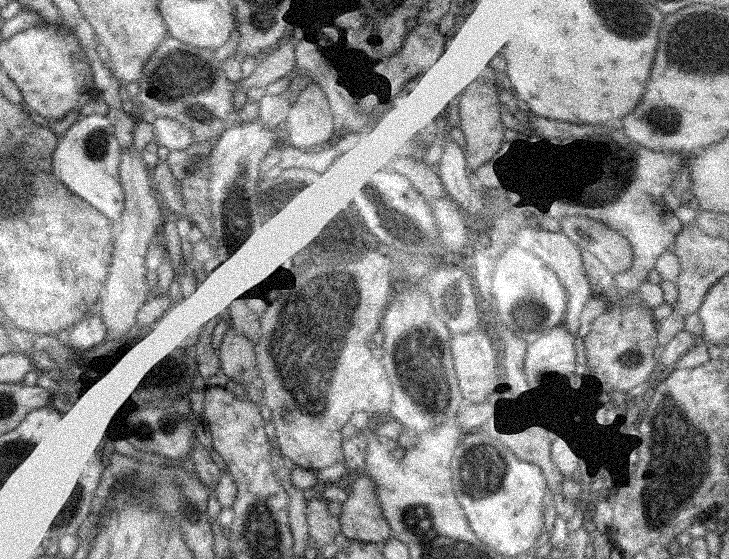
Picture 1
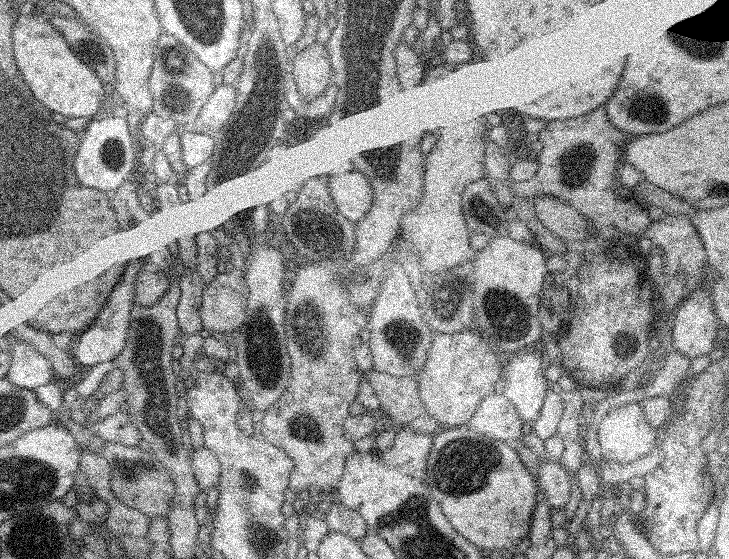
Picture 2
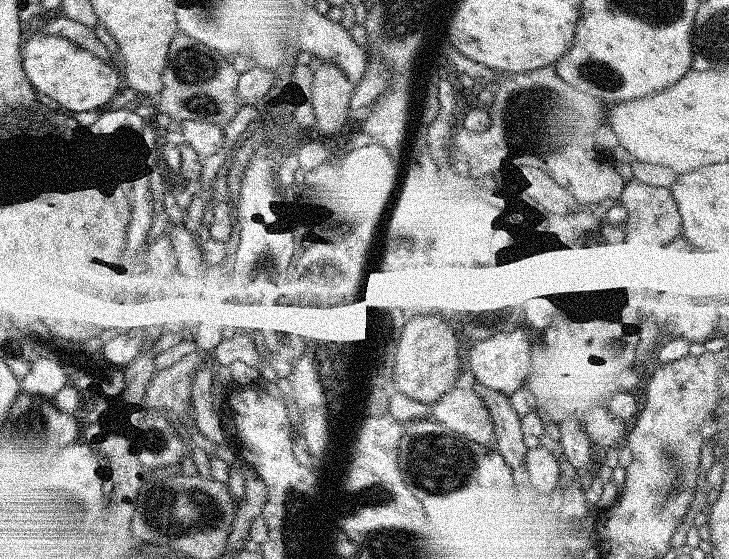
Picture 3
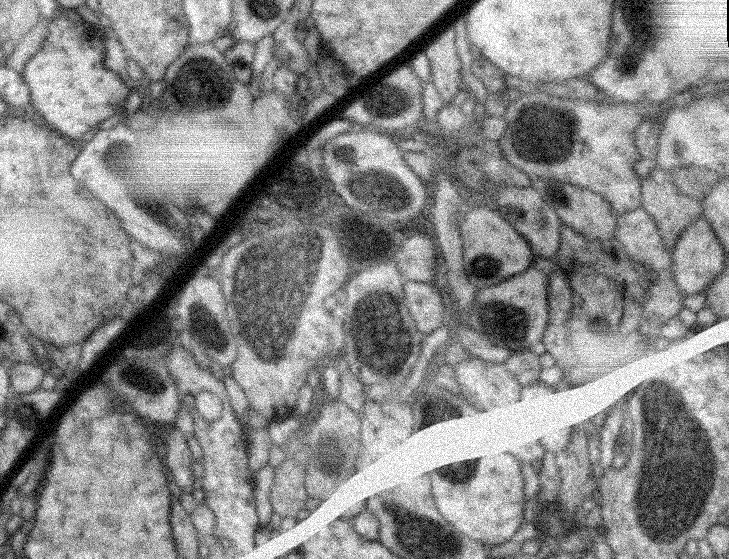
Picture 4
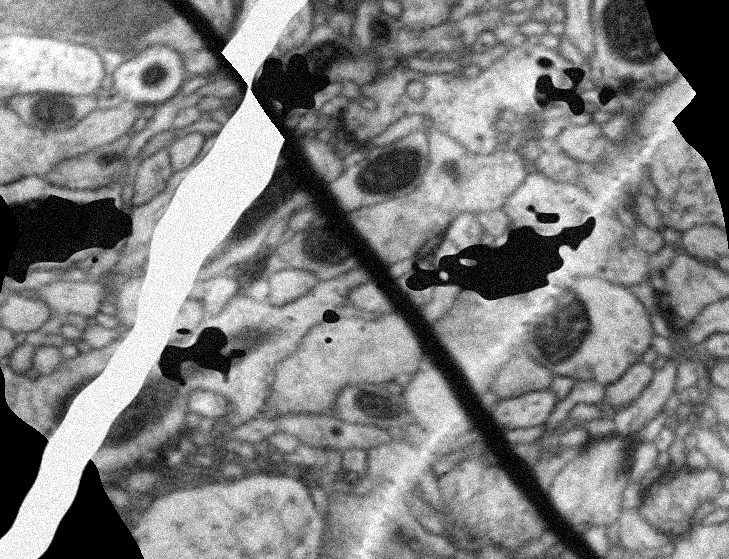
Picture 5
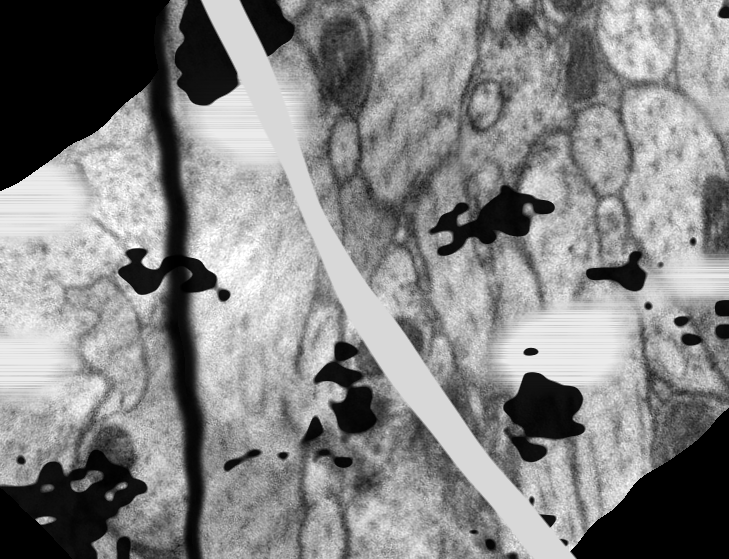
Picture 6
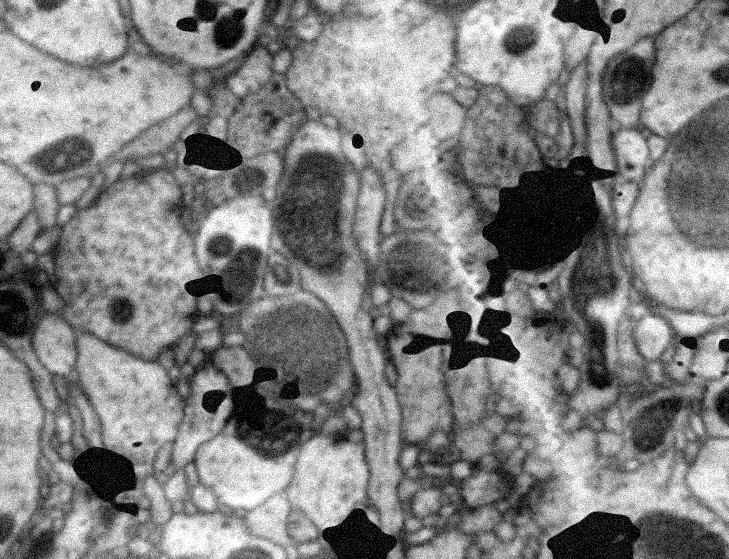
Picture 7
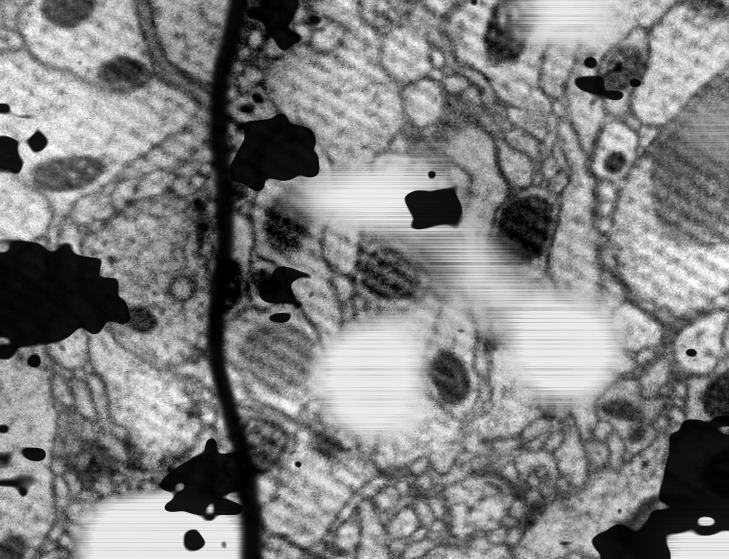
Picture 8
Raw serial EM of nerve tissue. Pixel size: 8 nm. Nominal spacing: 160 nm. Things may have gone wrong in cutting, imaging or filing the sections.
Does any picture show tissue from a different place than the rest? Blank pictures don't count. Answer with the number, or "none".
6

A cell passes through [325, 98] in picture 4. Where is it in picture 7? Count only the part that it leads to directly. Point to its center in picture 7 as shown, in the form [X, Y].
[428, 49]

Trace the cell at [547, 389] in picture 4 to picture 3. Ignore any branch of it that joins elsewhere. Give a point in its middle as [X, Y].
[544, 469]

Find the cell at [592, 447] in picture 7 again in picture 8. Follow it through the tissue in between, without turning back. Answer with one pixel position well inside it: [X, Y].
[571, 460]

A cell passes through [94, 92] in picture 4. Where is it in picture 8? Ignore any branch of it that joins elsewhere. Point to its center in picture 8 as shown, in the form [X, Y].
[693, 43]

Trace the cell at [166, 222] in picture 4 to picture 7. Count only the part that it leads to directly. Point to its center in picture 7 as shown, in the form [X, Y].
[631, 150]

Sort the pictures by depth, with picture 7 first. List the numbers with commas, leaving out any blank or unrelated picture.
7, 8, 5, 2, 3, 1, 4

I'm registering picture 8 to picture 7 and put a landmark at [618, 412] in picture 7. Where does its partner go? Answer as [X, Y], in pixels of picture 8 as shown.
[608, 401]

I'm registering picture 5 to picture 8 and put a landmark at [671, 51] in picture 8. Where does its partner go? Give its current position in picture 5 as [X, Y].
[20, 76]

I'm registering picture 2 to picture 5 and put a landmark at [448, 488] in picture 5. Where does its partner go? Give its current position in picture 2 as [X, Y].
[582, 252]

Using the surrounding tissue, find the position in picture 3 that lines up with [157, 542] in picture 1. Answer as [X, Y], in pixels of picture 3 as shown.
[173, 558]

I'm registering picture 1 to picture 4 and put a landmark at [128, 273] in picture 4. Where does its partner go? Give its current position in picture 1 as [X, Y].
[111, 269]

